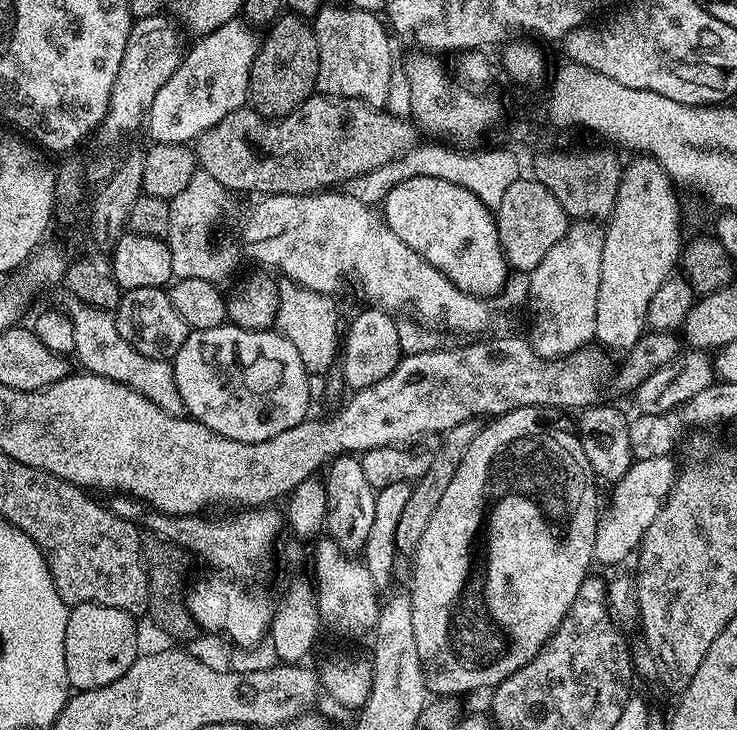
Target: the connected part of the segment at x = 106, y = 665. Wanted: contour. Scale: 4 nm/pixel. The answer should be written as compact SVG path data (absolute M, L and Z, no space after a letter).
M77 604L69 611L64 658L68 683L73 689L101 688L126 674L138 655L132 645L132 620L129 613L101 604Z

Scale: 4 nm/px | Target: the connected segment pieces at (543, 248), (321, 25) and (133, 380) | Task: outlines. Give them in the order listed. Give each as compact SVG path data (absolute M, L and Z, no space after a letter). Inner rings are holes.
M521 178L514 182L514 186L509 186L502 202L494 209L494 219L498 242L508 260L509 269L516 271L517 268L523 274L531 273L538 262L542 262L570 225L570 218L559 204L558 197L535 178Z
M325 3L316 11L314 31L320 61L316 92L325 96L346 96L375 105L384 92L384 83L392 76L392 44L381 17L374 12L340 4Z
M79 300L67 301L66 315L72 321L74 346L72 352L80 359L85 373L102 378L110 378L118 384L125 384L150 398L154 406L166 410L171 416L184 416L184 403L180 401L178 388L173 380L172 366L167 360L146 358L146 354L138 354L122 334L118 334L116 321L103 308L91 308L88 304L81 304Z

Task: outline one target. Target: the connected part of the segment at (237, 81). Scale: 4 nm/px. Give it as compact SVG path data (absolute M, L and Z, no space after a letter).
M237 18L218 26L213 32L199 37L196 45L187 49L179 68L169 80L163 81L155 89L152 104L146 117L146 128L149 128L152 140L159 144L183 144L195 141L209 125L226 118L236 108L245 107L248 100L248 75L256 57L258 36L251 32L243 19Z

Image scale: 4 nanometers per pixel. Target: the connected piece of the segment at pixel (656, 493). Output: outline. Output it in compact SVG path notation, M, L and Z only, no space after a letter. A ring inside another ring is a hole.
M668 456L637 460L628 467L621 480L611 485L612 509L596 521L592 558L597 565L620 564L628 555L631 557L637 551L644 529L650 526L661 504L672 491L674 471L670 461Z

